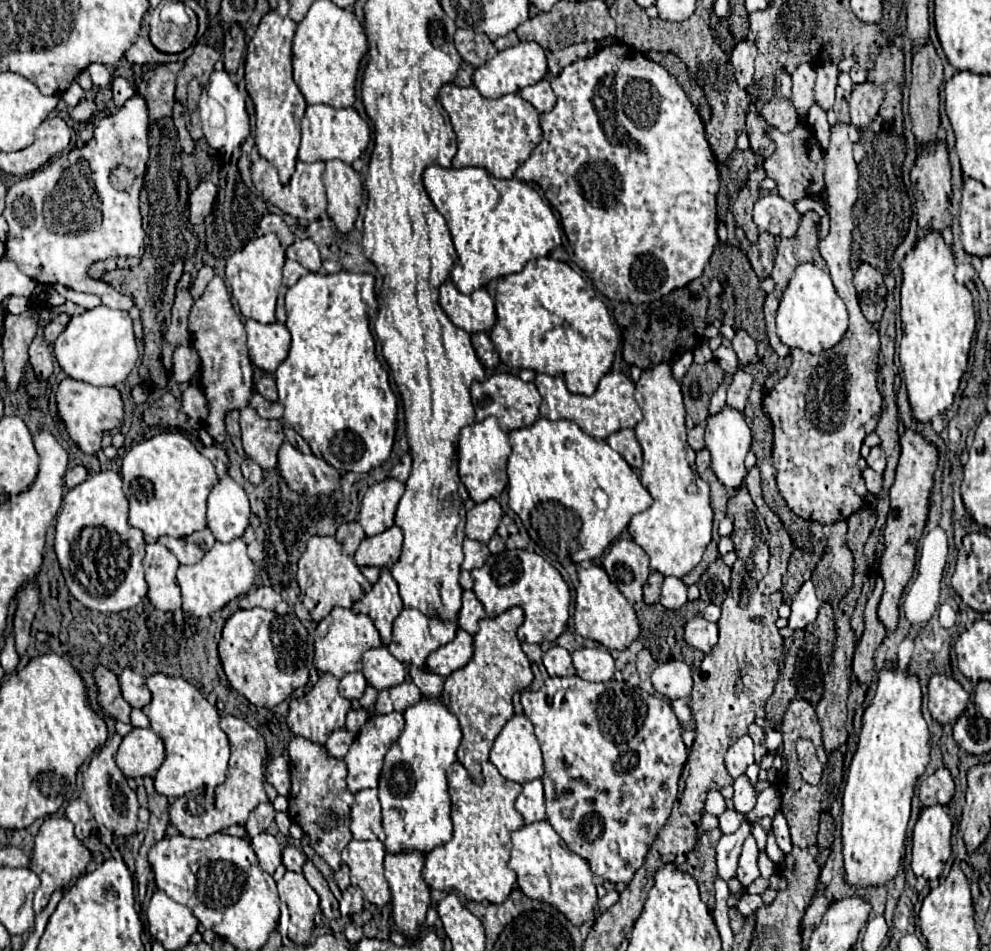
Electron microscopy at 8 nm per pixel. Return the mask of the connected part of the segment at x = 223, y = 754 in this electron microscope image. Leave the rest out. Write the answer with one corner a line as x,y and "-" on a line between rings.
153,673
147,677
153,695
143,713
151,721
151,729
165,743
165,761
155,773
155,787
165,797
179,797
203,785
219,785
229,777
229,739
219,727
217,709
183,677

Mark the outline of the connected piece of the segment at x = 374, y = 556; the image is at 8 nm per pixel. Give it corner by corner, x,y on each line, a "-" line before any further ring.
393,525
391,529
365,537
355,553
357,565
375,565
375,567
393,567
401,555
403,545
403,531

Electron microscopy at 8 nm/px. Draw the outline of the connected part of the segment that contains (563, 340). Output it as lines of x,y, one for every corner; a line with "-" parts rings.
541,257
531,259
523,271
511,273
505,277
497,277
489,281
485,287
489,295
495,299
497,323
491,329
489,337
499,351
501,361
511,369
533,369
537,373
547,373
553,377
561,377
571,393
593,395
599,379
611,369
615,349
619,345
619,335
609,317
607,305
599,299
597,291
585,283
585,279
573,271
567,263

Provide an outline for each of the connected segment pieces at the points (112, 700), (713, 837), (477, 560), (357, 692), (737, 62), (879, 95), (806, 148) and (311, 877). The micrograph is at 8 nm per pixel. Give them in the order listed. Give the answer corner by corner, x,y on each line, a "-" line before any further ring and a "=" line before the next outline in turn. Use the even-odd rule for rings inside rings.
97,667
95,679
97,679
97,685
99,685
99,705
101,705
101,709
117,721
131,723
131,719
129,719
131,705
121,697
117,675
113,671
105,669
105,667
=
711,829
707,833
703,833
699,837
695,849
689,853
689,863
685,861
683,867
681,867
685,873
689,873
697,881
699,891
701,891
701,899
709,907
711,913
715,909
715,889
713,889
713,881
715,881
715,875
717,875
713,851
715,851
717,839
721,835
723,835
721,829
=
465,537
465,541
463,541
463,553
465,553
465,561
463,561
461,569
465,569
465,571
481,567
485,563
485,559
489,557
487,545
481,541
469,539
469,537
=
355,671
355,673
349,673
345,675
341,681
339,681
339,693
345,697
345,699
359,699
363,695
367,687
367,681
363,677
361,671
=
751,39
741,41
735,45
733,53
731,53
731,63
735,69
735,79
737,85
741,89
747,89
753,81
753,67
755,67
755,55
757,55
757,47
=
861,83
855,85
849,101
849,113
851,113
851,125
857,129
867,129
873,119
879,113
879,107
883,103
885,93
875,83
=
799,123
787,135
777,131
775,127
769,127
767,135
775,143
775,153
765,159
763,167
765,167
767,177
771,177
777,183
779,195
785,201
789,201
789,203
797,203
799,199
815,197
815,195
823,193
823,189
825,189
825,179
823,179
823,173
825,173
825,151
821,147
821,143
817,141
817,137
813,135
811,127
=
307,861
307,863
303,865
303,875
305,875
307,883
317,891
317,895
319,895
321,899
335,899
333,893
329,891
329,887
327,887
325,877
317,871
317,867
315,867
311,861

